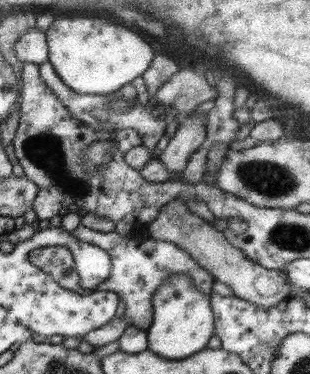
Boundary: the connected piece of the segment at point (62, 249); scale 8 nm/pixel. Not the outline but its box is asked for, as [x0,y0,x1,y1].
[29,246,91,296]

